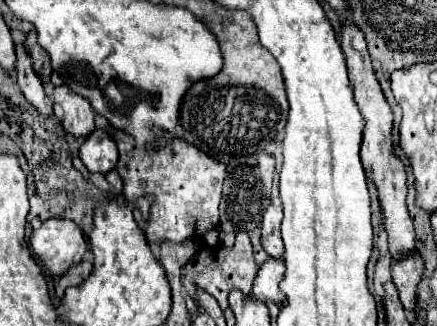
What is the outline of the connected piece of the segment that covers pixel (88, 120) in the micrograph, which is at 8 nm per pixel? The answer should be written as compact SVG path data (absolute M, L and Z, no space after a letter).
M62 85L54 89L54 103L64 109L64 129L76 137L86 137L94 131L96 111L90 107L88 99L82 99L78 93L70 91L70 87Z

